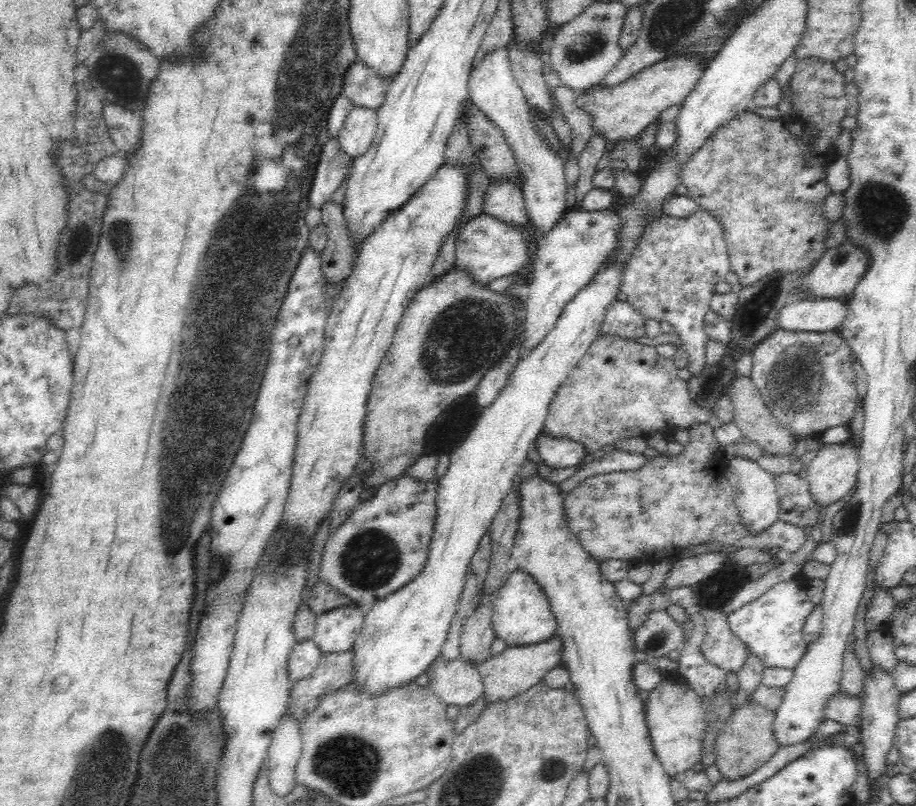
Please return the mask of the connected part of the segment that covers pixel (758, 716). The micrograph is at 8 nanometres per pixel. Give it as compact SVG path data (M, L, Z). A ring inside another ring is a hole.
M750 703L740 706L723 721L716 737L714 766L723 775L725 782L736 782L740 778L750 776L752 772L760 769L760 766L764 766L779 750L778 741L772 733L774 716L774 711L766 710L759 704Z

